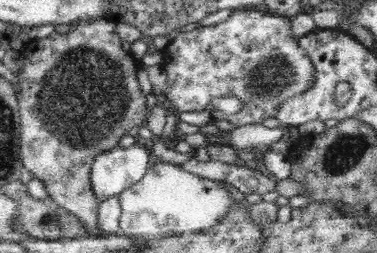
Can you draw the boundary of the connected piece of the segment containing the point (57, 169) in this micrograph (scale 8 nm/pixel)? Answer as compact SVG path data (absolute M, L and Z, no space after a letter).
M106 18L78 21L73 31L54 31L36 41L36 47L25 57L25 69L18 75L21 118L20 156L24 168L43 181L51 201L70 211L84 225L86 235L106 237L99 228L99 205L91 187L91 167L95 158L119 145L121 139L144 124L148 115L146 96L141 91L137 73L139 64L131 52L123 50L115 21Z

